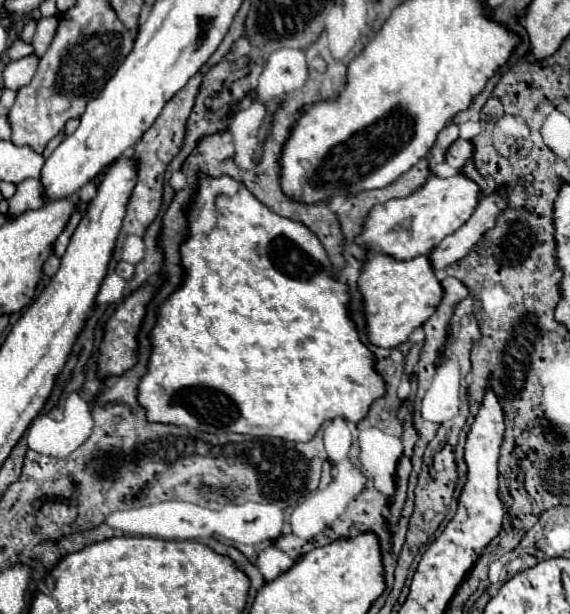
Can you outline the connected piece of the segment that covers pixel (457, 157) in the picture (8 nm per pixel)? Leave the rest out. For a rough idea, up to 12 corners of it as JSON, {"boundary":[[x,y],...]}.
{"boundary":[[457,139],[445,153],[445,163],[461,169],[473,155],[473,145]]}

